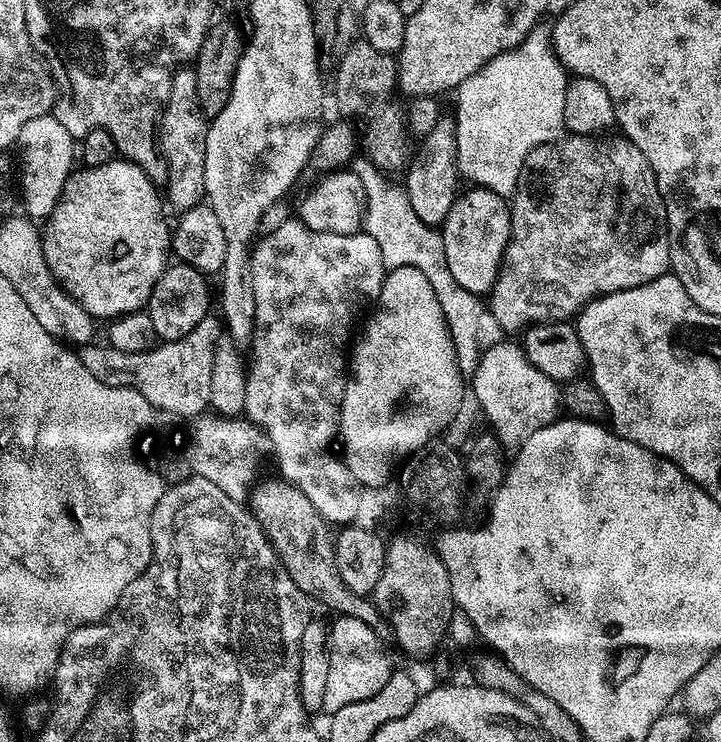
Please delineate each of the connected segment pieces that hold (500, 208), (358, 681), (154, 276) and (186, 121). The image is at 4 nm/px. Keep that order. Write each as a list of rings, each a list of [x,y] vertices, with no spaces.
[[[472,186],[469,189],[457,195],[439,231],[447,265],[456,282],[468,291],[488,294],[498,278],[504,251],[512,238],[512,210],[505,197],[494,194],[489,188]]]
[[[336,616],[333,621],[328,630],[327,647],[330,667],[327,673],[326,692],[322,699],[322,709],[328,714],[342,710],[342,706],[350,706],[350,702],[366,702],[366,698],[374,698],[374,694],[378,694],[378,690],[382,690],[382,686],[390,682],[394,671],[392,660],[384,649],[387,648],[385,641],[380,640],[378,634],[374,634],[374,630],[370,630],[370,626],[362,622],[362,618]]]
[[[115,158],[104,165],[94,165],[92,167],[81,167],[79,170],[73,171],[65,183],[65,188],[61,192],[61,196],[57,200],[57,205],[42,228],[42,239],[44,242],[44,257],[46,258],[46,266],[50,266],[50,274],[54,274],[56,283],[72,296],[80,305],[82,310],[89,312],[97,321],[111,322],[118,316],[125,316],[131,312],[139,312],[145,307],[150,298],[150,294],[154,290],[154,286],[158,282],[158,278],[162,278],[164,269],[170,264],[170,224],[164,221],[165,205],[162,203],[161,193],[158,191],[157,185],[133,160],[125,160],[123,158]]]
[[[190,68],[179,69],[172,80],[170,98],[167,99],[167,106],[164,108],[161,125],[158,129],[158,143],[163,157],[168,162],[168,176],[164,185],[164,194],[169,207],[172,206],[177,213],[192,209],[203,203],[205,199],[208,125],[208,118],[201,110],[195,71]]]

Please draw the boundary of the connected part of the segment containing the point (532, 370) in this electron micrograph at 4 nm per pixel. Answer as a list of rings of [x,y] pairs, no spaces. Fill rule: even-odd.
[[[504,340],[501,344],[488,344],[483,349],[477,372],[470,379],[470,390],[484,407],[483,419],[492,423],[491,431],[500,439],[501,445],[522,446],[534,430],[550,426],[561,415],[560,388],[538,366],[530,362],[519,343]]]

